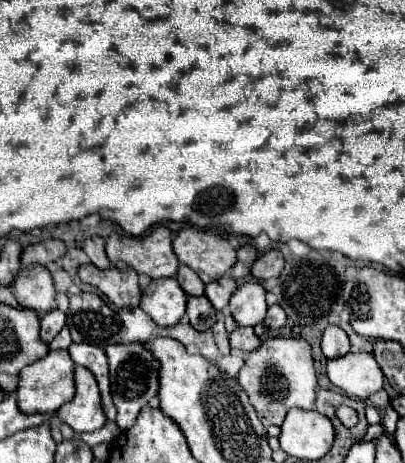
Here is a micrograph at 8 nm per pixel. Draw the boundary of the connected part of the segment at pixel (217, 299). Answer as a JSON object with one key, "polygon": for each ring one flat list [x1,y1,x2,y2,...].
{"polygon":[[223,276,215,282,205,284,205,296,211,300,215,310,223,310,229,304,229,298,235,288,237,288,237,282,231,276]]}

